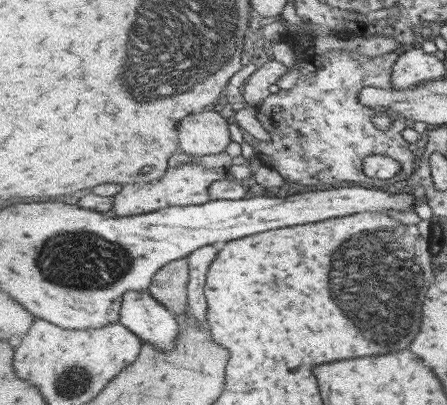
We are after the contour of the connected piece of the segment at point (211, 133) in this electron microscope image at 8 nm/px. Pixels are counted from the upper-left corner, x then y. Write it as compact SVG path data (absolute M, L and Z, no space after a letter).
M194 112L181 121L178 134L180 149L192 155L218 155L228 149L231 129L227 118L219 112Z

